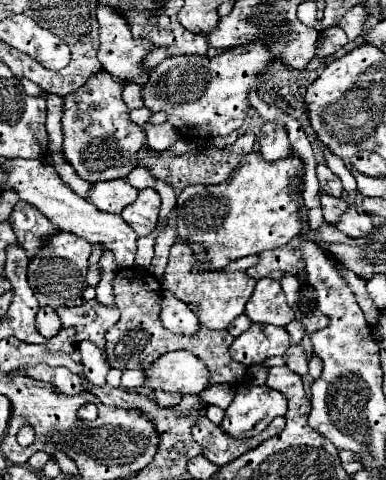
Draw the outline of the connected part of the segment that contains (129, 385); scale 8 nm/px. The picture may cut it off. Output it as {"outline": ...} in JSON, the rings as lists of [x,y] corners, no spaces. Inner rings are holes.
{"outline":[[[123,371],[123,379],[121,379],[121,387],[123,389],[135,389],[141,387],[143,383],[143,373],[141,371]]]}

